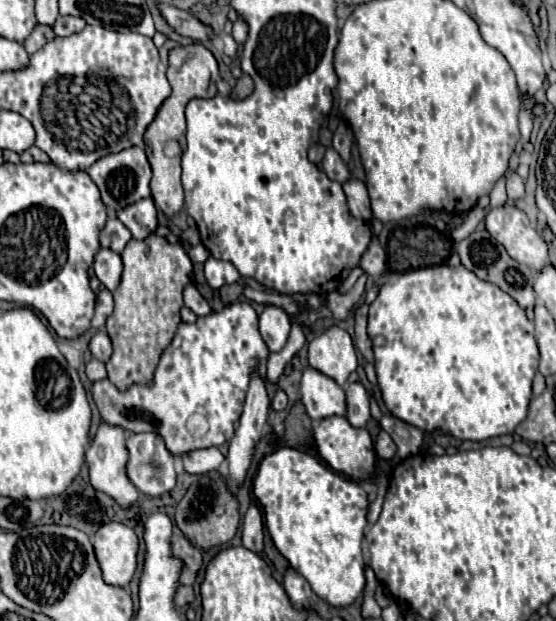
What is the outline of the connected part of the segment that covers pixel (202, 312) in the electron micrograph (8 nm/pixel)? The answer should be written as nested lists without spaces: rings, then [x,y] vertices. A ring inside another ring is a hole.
[[[193,280],[185,286],[185,290],[183,290],[183,298],[185,298],[185,306],[191,308],[197,316],[207,316],[207,314],[211,314],[211,306],[209,306],[209,302],[197,292]]]

